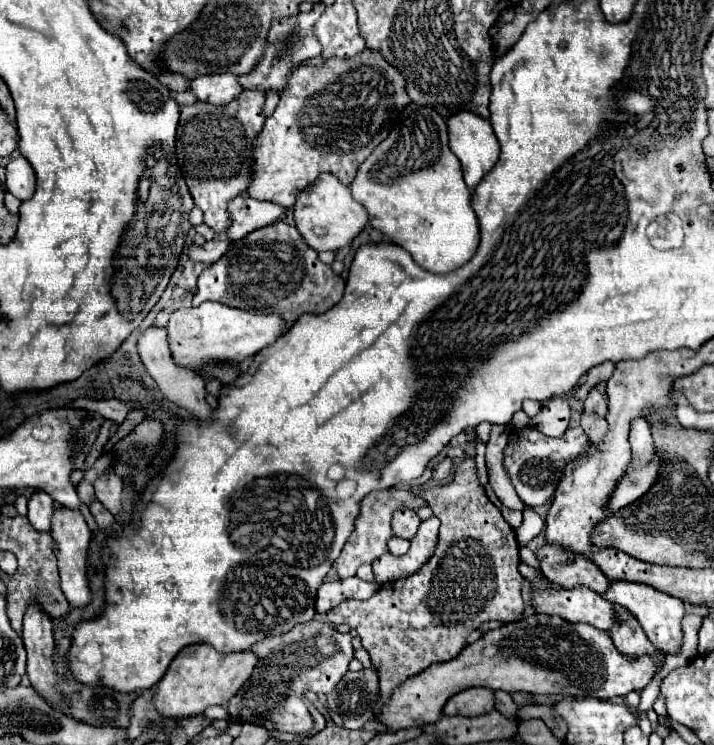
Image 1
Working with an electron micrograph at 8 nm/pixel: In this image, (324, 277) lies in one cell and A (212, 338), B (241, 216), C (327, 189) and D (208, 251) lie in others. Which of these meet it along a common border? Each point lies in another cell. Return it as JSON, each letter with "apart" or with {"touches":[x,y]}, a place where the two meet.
{"A":{"touches":[244,310]},"B":{"touches":[255,230]},"C":{"touches":[305,239]},"D":{"touches":[223,255]}}

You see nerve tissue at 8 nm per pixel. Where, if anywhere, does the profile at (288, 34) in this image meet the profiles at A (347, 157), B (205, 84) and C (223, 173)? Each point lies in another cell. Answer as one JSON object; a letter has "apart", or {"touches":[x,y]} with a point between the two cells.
{"A":{"touches":[288,75]},"B":{"touches":[241,83]},"C":{"touches":[255,87]}}

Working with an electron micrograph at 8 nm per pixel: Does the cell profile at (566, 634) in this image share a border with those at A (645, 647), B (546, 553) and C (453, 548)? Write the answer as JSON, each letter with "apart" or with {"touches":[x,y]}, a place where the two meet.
{"A":{"touches":[624,654]},"B":"apart","C":{"touches":[417,674]}}

